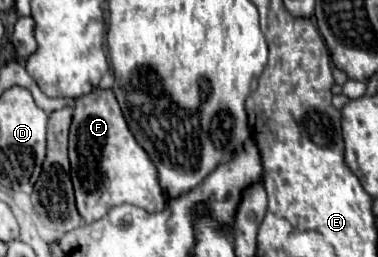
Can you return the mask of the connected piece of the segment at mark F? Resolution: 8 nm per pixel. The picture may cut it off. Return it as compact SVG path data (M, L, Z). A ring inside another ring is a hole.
M97 88L77 100L69 132L69 158L75 202L85 224L95 222L97 218L105 216L107 210L123 202L143 206L147 212L163 212L169 206L167 196L159 184L157 168L125 124L123 112L117 104L113 90Z

